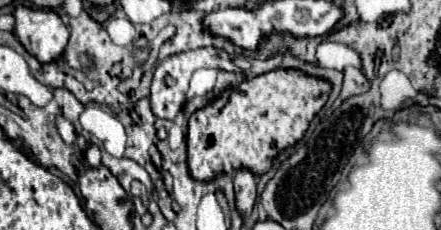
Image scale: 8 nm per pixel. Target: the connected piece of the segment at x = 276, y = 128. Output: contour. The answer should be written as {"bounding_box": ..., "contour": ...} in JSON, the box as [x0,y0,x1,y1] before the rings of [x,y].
{"bounding_box":[188,70,330,182],"contour":[[[274,70],[252,80],[244,80],[238,88],[224,92],[206,108],[196,110],[188,122],[188,172],[198,182],[210,182],[232,170],[250,170],[262,176],[272,168],[274,158],[288,146],[294,146],[308,130],[312,118],[326,104],[330,84],[308,78],[298,70]]]}

